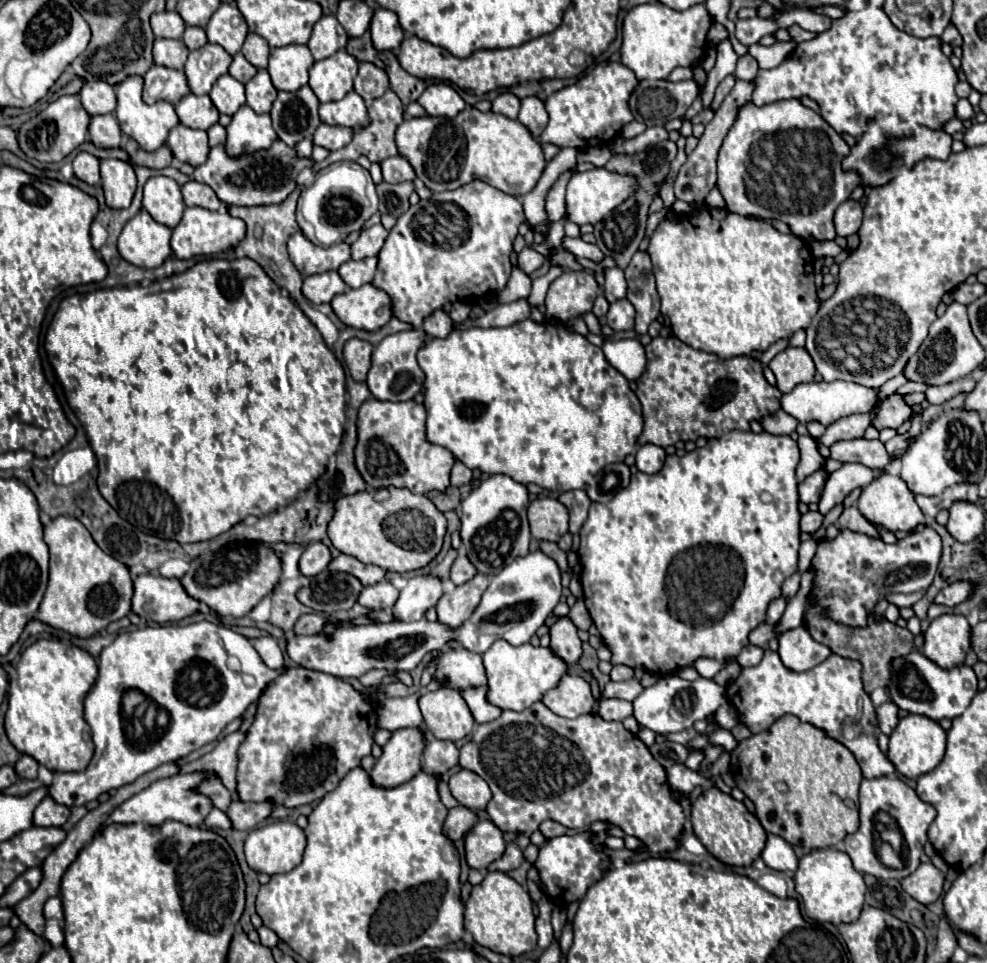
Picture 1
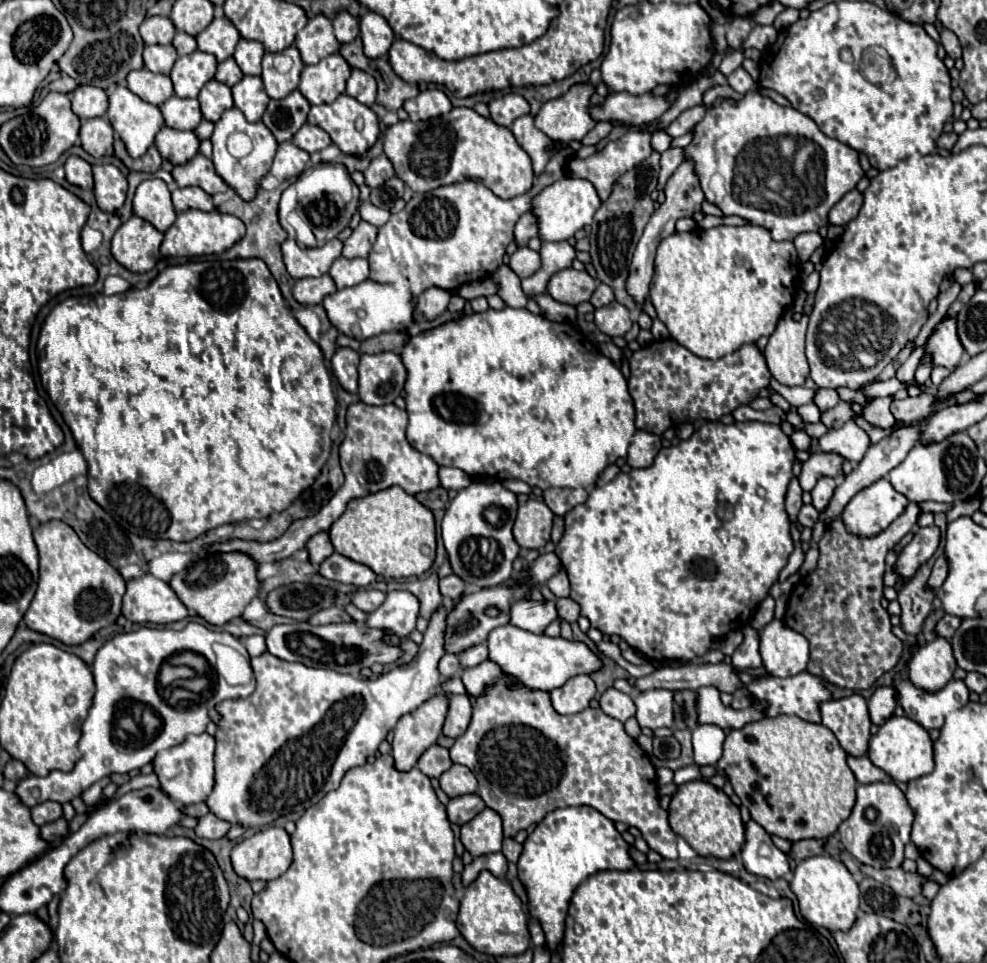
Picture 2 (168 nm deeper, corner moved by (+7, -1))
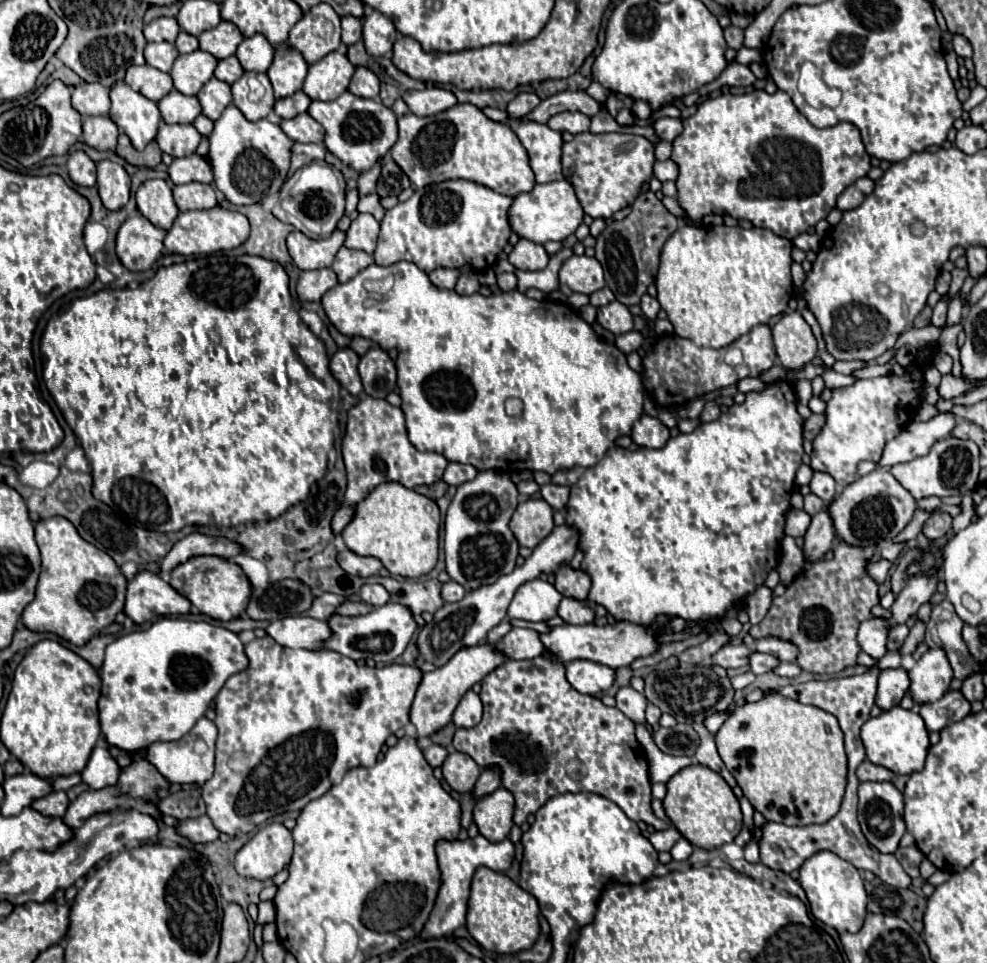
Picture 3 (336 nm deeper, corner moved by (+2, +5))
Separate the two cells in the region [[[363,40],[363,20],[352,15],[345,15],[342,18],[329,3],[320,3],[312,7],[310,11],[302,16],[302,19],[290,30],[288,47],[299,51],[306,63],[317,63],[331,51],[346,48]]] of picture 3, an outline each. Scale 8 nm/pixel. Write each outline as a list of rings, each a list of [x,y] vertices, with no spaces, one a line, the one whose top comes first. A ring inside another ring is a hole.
[[[320,3],[312,7],[302,16],[302,19],[290,30],[288,47],[299,51],[306,63],[317,63],[331,51],[342,49],[341,41],[341,17],[329,3]]]
[[[352,15],[341,18],[341,41],[342,47],[354,45],[363,40],[363,20]]]

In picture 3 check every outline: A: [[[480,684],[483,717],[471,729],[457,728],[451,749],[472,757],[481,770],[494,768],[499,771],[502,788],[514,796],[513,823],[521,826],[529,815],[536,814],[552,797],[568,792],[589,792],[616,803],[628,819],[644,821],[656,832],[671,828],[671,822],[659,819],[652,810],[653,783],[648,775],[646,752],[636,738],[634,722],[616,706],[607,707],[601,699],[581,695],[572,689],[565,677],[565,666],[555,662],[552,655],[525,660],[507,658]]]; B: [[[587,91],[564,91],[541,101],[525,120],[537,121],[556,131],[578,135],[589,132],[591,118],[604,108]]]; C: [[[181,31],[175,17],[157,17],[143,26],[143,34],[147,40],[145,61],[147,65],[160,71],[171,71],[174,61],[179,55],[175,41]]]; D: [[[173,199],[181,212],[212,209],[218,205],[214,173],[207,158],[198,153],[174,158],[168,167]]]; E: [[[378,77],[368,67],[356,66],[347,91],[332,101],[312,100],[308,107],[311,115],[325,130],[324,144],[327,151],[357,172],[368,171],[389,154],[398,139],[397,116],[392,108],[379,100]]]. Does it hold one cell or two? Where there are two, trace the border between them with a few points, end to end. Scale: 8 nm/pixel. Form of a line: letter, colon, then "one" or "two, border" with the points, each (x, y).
A: one
B: two, border (590, 118), (578, 110), (562, 110), (553, 114), (545, 124)
C: two, border (147, 42), (165, 40), (174, 43)
D: two, border (212, 184), (192, 181), (173, 186)
E: two, border (347, 90), (364, 98), (378, 100)

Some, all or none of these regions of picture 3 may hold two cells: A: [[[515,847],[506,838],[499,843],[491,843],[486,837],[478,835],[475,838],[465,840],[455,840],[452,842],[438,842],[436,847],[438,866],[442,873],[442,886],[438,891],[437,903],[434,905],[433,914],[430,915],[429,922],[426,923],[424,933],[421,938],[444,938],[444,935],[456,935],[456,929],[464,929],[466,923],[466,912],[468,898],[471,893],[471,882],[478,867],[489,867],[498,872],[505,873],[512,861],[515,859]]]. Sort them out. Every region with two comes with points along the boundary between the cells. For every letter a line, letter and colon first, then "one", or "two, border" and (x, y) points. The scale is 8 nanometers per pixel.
A: one

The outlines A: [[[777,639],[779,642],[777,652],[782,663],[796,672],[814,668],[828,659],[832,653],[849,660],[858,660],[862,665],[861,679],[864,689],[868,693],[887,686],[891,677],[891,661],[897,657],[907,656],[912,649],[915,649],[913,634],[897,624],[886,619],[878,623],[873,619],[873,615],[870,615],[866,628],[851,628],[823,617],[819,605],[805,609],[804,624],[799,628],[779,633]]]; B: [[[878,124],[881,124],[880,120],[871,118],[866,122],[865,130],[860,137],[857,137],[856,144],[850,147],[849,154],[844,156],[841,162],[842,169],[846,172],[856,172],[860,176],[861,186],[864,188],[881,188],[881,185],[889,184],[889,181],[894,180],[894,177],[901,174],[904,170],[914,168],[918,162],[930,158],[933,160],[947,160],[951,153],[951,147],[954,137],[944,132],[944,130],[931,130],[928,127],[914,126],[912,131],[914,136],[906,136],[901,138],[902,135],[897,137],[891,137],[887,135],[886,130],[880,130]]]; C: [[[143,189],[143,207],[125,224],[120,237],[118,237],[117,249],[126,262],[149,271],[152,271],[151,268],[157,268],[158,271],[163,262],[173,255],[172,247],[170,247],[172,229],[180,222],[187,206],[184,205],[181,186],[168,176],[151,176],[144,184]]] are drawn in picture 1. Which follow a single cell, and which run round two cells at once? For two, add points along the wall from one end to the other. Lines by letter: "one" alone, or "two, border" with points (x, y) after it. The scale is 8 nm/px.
A: two, border (804, 624), (809, 635), (823, 643), (832, 652)
B: one
C: two, border (143, 206), (157, 221), (171, 229)

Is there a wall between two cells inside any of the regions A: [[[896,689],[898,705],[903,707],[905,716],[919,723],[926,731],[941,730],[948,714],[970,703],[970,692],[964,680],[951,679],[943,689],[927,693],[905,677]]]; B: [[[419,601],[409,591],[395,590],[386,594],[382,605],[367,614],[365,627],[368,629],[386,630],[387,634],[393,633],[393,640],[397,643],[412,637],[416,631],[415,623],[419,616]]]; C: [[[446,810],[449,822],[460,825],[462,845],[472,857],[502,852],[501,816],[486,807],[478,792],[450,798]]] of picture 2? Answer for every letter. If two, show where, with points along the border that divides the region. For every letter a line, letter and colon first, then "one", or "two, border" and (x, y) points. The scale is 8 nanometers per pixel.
A: one
B: one
C: two, border (485, 805), (473, 816), (460, 826)

